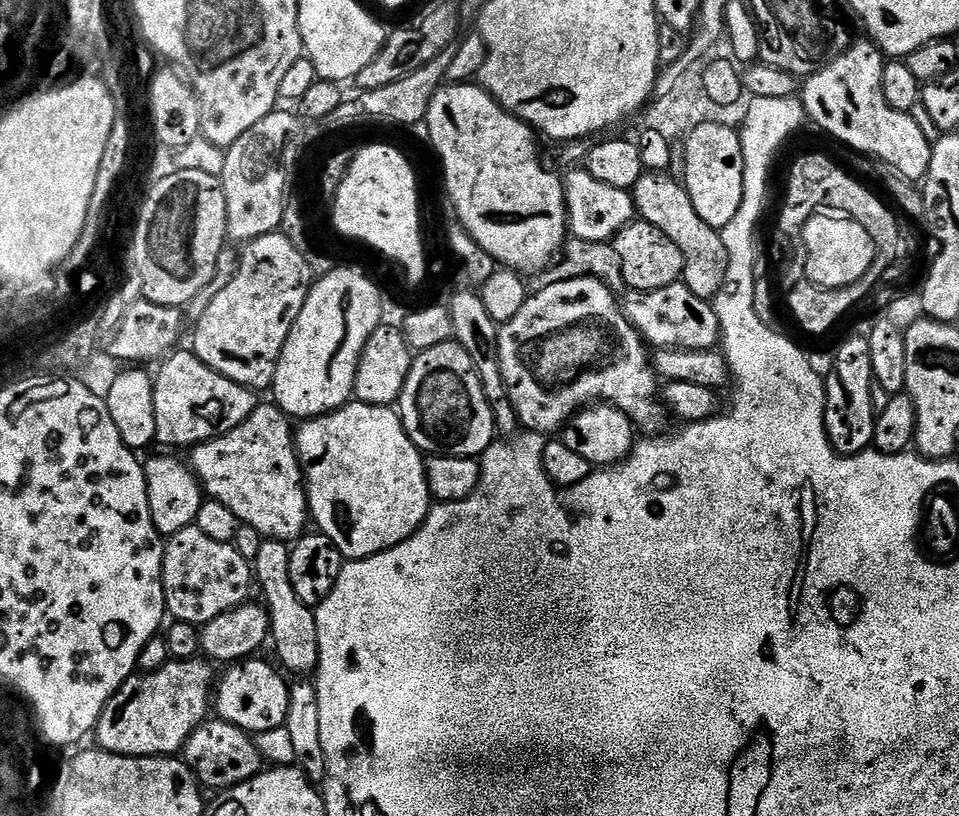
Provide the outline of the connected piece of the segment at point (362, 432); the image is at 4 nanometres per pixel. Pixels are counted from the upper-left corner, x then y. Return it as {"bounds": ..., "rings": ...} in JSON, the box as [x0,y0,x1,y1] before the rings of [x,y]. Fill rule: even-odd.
{"bounds":[294,402,434,561],"rings":[[[349,402],[328,416],[317,416],[314,420],[303,421],[295,433],[294,443],[296,455],[300,457],[300,467],[304,474],[304,489],[308,491],[308,510],[311,523],[320,527],[317,528],[319,535],[330,538],[330,542],[334,542],[334,546],[338,546],[338,550],[344,555],[345,561],[364,560],[367,556],[385,552],[402,542],[406,542],[420,529],[422,522],[428,517],[428,510],[434,501],[428,489],[428,469],[425,457],[416,449],[414,442],[406,434],[399,415],[391,407],[379,408],[373,404]]]}

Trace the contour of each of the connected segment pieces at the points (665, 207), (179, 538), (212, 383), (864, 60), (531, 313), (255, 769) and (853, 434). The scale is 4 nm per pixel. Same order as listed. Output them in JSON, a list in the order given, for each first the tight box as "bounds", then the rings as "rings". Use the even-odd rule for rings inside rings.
[{"bounds":[631,171,728,302],"rings":[[[645,171],[635,188],[631,189],[631,194],[639,219],[645,220],[650,226],[658,226],[658,230],[662,230],[662,234],[666,234],[666,238],[670,238],[670,242],[674,242],[674,246],[682,250],[683,284],[698,298],[709,302],[715,300],[718,290],[722,290],[722,282],[726,282],[728,269],[726,242],[721,229],[711,228],[708,223],[702,222],[683,183],[663,172]]]},{"bounds":[164,526,254,626],"rings":[[[193,526],[167,537],[164,545],[164,607],[173,621],[203,626],[249,599],[254,568],[235,543],[216,542]]]},{"bounds":[152,350,258,449],"rings":[[[191,350],[171,353],[159,365],[160,373],[155,373],[152,389],[154,390],[154,418],[156,419],[155,443],[165,444],[165,449],[191,449],[207,440],[225,436],[230,430],[242,426],[250,418],[258,403],[257,393],[250,388],[243,388],[238,382],[218,374],[210,366],[203,364]]]},{"bounds":[803,43,933,182],"rings":[[[853,43],[834,62],[803,81],[804,111],[826,135],[864,156],[877,156],[881,165],[898,170],[907,180],[920,182],[930,170],[933,141],[922,134],[911,112],[899,112],[890,106],[884,93],[885,63],[884,53],[875,44]]]},{"bounds":[500,277,666,434],"rings":[[[594,277],[570,278],[533,291],[522,310],[501,327],[500,369],[517,421],[523,427],[525,424],[529,433],[559,433],[577,412],[593,402],[610,404],[624,412],[644,434],[663,433],[660,431],[664,428],[666,408],[662,403],[662,384],[656,375],[649,345],[626,318],[617,293]]]},{"bounds":[182,718,262,790],"rings":[[[219,718],[209,719],[194,730],[191,738],[184,743],[182,759],[195,772],[197,781],[205,789],[227,790],[236,784],[245,784],[262,771],[262,757],[255,739],[238,726]]]},{"bounds":[824,335,878,456],"rings":[[[863,335],[852,336],[836,352],[832,360],[832,373],[824,381],[826,414],[824,425],[832,448],[839,456],[856,456],[872,448],[874,426],[878,413],[870,403],[870,386],[873,382],[871,352]]]}]

